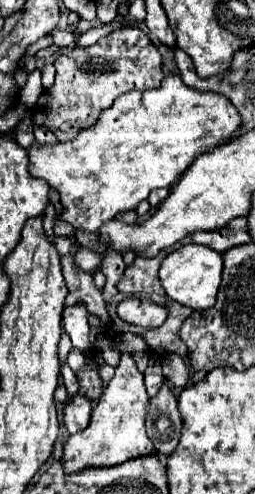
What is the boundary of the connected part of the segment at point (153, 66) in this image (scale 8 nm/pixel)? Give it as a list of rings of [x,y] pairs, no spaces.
[[[123,27],[111,35],[99,39],[95,45],[85,49],[71,49],[55,59],[55,85],[39,97],[33,107],[35,125],[49,127],[59,141],[71,141],[77,133],[93,125],[105,107],[127,93],[127,91],[147,91],[159,87],[163,79],[161,53],[151,43],[151,39],[139,27]]]

